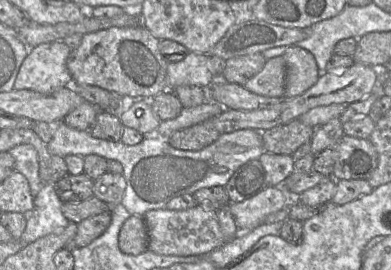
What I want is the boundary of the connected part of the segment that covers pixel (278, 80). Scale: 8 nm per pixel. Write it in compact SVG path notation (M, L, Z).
M283 56L268 59L263 69L249 79L244 87L252 93L267 97L284 97L286 62Z

